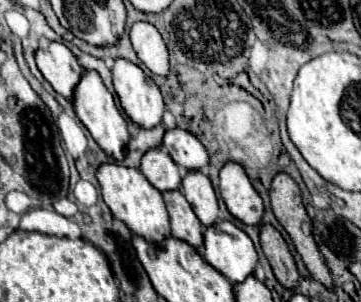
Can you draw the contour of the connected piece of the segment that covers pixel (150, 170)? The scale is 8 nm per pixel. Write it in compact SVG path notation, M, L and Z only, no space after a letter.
M163 146L149 150L143 156L139 170L159 192L171 192L171 190L177 190L181 186L179 166L173 164L171 156L165 152Z

